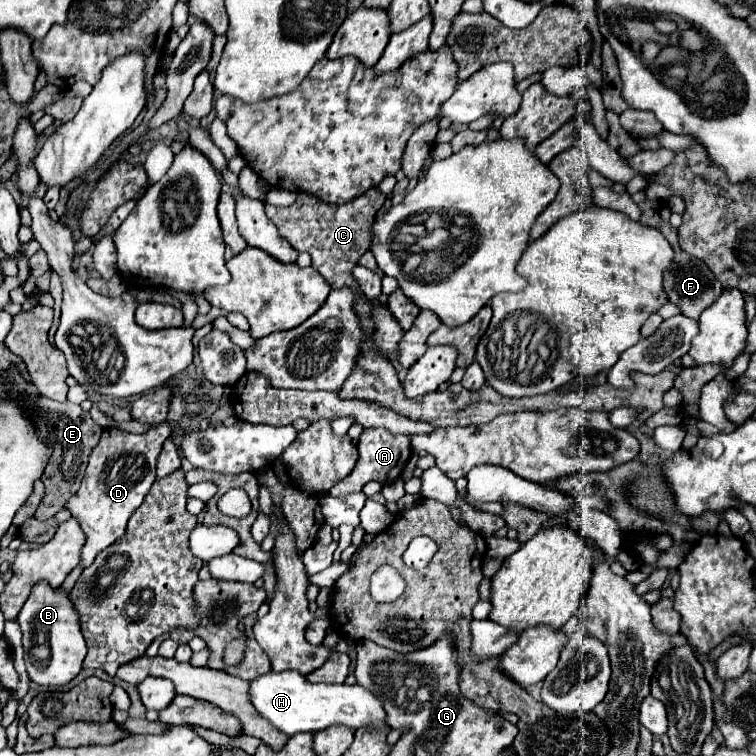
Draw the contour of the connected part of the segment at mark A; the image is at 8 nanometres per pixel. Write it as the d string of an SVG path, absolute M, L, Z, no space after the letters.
M383 428L363 430L357 448L359 448L359 462L357 462L357 466L353 468L353 472L351 472L347 478L343 478L341 482L337 482L337 484L329 490L331 496L345 496L345 494L361 492L361 488L363 488L367 482L371 482L371 480L377 480L377 482L381 482L381 484L391 484L391 482L395 482L395 480L401 476L401 472L403 472L407 460L409 460L411 454L413 454L413 450L411 450L411 438L409 438L409 436L393 436L393 434L389 434L387 430L383 430Z

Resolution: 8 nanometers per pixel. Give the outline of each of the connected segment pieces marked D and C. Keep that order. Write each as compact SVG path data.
M167 422L153 426L145 434L131 434L119 428L105 428L99 444L89 456L89 464L79 490L69 498L67 508L79 520L87 544L81 552L81 564L93 564L95 556L125 534L129 516L143 504L157 474L155 464L163 442L171 436Z
M377 186L369 188L369 192L345 202L345 204L327 204L311 194L301 192L297 200L291 206L273 206L265 204L265 212L269 220L273 220L279 228L279 234L295 248L305 250L313 258L313 268L333 286L353 286L357 288L357 282L351 274L351 268L357 264L361 254L369 248L373 242L373 220L377 210L387 200L385 194Z

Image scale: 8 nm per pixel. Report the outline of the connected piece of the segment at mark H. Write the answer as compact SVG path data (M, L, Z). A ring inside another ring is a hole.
M297 670L267 672L249 680L249 696L255 710L277 726L283 734L293 736L297 732L317 732L333 724L361 728L361 726L383 726L385 710L383 704L359 684L309 684Z

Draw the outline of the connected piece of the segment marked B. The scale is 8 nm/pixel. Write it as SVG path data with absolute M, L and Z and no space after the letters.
M45 580L37 582L27 602L23 604L17 622L23 630L27 674L35 684L63 686L81 672L87 646L81 634L81 618L77 616L77 608L73 608L73 602L69 600L69 592L65 592L63 588L53 588L45 584Z

